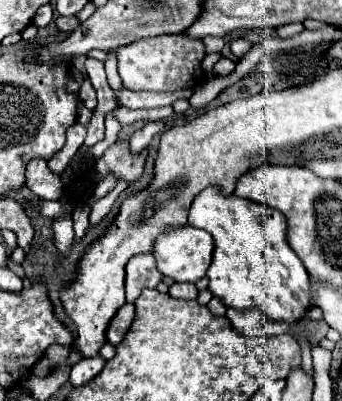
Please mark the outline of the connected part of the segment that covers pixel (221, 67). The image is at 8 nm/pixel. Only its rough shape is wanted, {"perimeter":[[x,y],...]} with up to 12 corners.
{"perimeter":[[225,57],[215,63],[213,75],[225,77],[235,69],[235,63]]}

